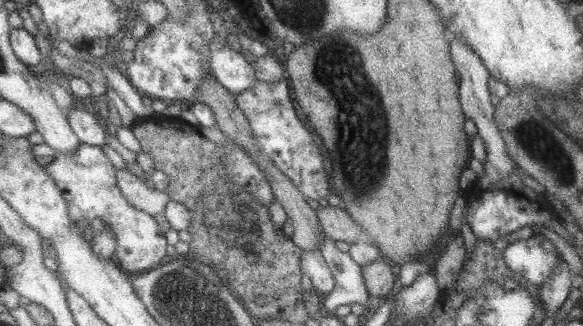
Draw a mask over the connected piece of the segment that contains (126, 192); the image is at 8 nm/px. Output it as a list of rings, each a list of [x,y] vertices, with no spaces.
[[[117,169],[115,175],[119,189],[135,209],[145,211],[145,213],[153,217],[165,213],[165,207],[171,201],[167,191],[150,188],[150,185],[129,170]]]

